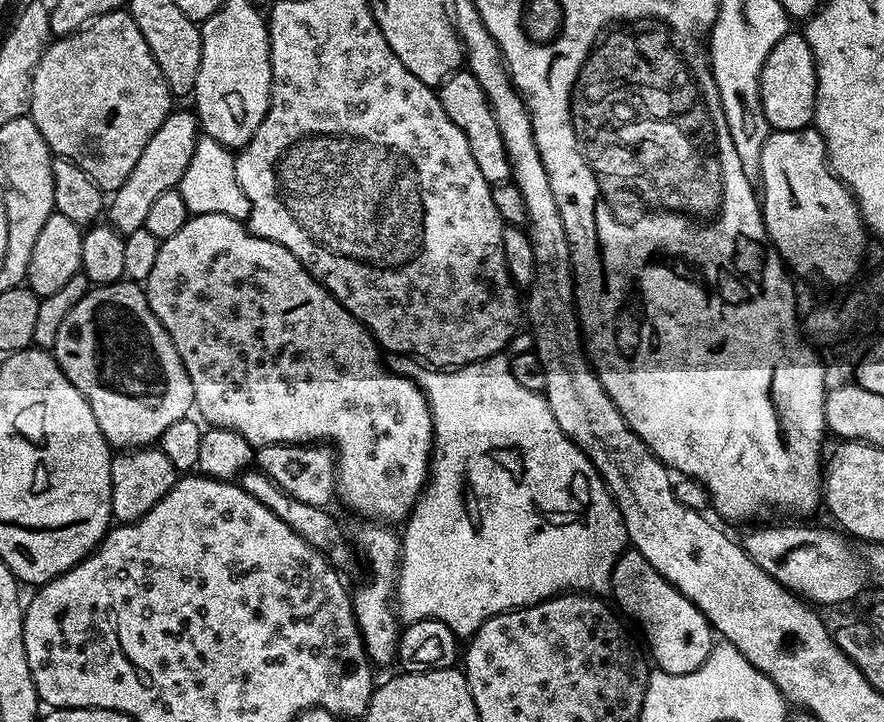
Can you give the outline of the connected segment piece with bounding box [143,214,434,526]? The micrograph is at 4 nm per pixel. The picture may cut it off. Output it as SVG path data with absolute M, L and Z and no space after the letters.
M226 214L189 215L186 226L178 230L170 238L160 241L158 258L154 258L154 270L150 270L148 279L143 285L150 310L162 322L166 334L174 342L178 350L178 358L182 358L182 366L186 366L186 374L190 374L192 402L199 419L213 428L234 430L250 442L253 449L271 444L315 444L323 442L334 449L336 458L336 496L352 512L368 522L379 522L385 526L396 526L407 521L413 508L416 507L430 475L432 459L432 411L428 399L415 380L407 380L398 376L386 367L382 359L381 349L371 332L354 314L350 314L341 306L311 274L304 269L298 258L290 254L281 244L272 240L264 240L255 236L241 221L230 218Z

